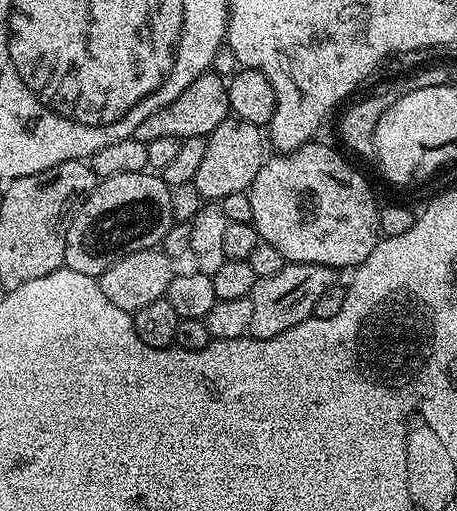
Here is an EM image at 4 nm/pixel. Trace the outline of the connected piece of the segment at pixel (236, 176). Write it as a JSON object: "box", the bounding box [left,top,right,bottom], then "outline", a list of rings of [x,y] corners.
{"box":[193,118,267,202],"outline":[[[236,118],[224,120],[215,126],[213,133],[207,137],[207,151],[193,179],[202,201],[220,202],[227,198],[227,194],[248,192],[251,182],[255,182],[255,174],[259,174],[267,159],[267,140],[261,137],[261,132],[258,125]]]}

